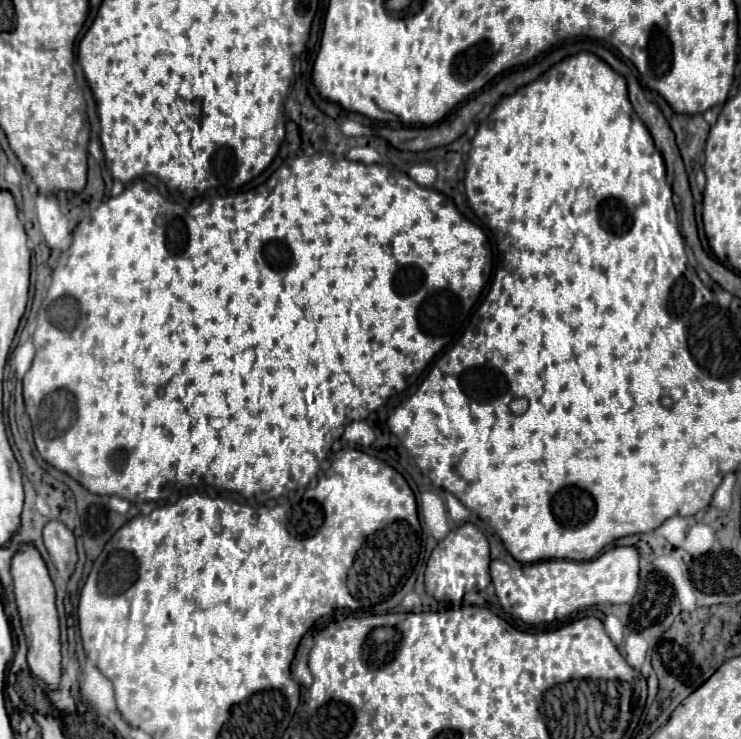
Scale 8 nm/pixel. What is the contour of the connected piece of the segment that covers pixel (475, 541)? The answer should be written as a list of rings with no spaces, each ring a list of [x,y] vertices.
[[[464,523],[462,527],[452,529],[446,535],[446,539],[442,539],[434,547],[434,551],[426,563],[426,571],[424,571],[426,593],[432,595],[436,601],[456,603],[462,599],[462,595],[466,591],[472,591],[472,589],[484,591],[486,585],[490,583],[488,565],[490,565],[488,539],[474,523]]]

